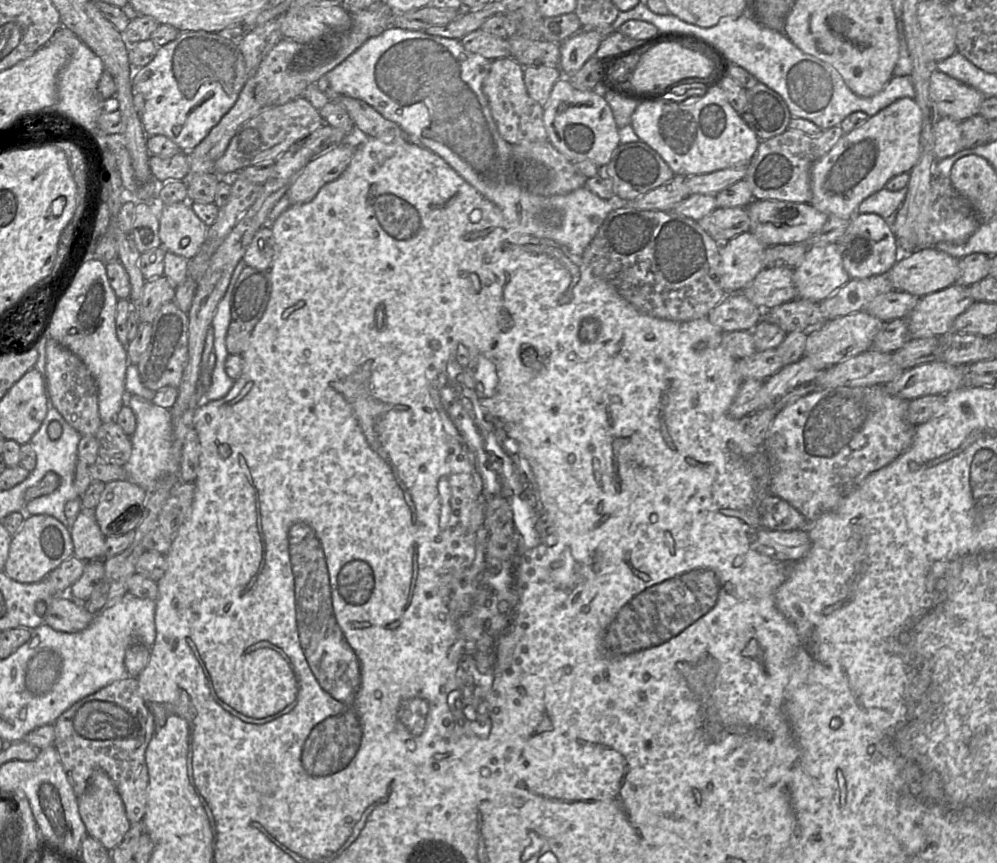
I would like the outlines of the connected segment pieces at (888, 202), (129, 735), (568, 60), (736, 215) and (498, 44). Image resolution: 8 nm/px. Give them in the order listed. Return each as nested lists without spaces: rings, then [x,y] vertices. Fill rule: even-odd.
[[[886,187],[864,199],[857,208],[857,213],[874,213],[889,220],[895,215],[906,198],[908,188],[890,191]]]
[[[137,677],[115,681],[72,705],[53,723],[54,746],[76,796],[87,788],[88,781],[97,768],[105,771],[120,794],[131,824],[140,822],[146,812],[149,774],[145,760],[147,746],[154,734],[154,717],[138,691]]]
[[[594,29],[580,30],[559,44],[561,58],[559,69],[563,76],[576,73],[593,57],[602,41],[602,35]]]
[[[746,207],[716,208],[697,222],[719,243],[726,242],[750,229],[750,218]]]
[[[481,29],[468,33],[460,41],[470,52],[480,54],[490,60],[511,55],[508,39],[494,36]]]

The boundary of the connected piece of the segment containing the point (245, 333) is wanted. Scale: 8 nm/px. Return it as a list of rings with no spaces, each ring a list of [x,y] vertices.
[[[245,266],[234,285],[231,299],[231,321],[226,334],[229,354],[241,355],[248,347],[250,335],[261,319],[271,293],[269,270]]]

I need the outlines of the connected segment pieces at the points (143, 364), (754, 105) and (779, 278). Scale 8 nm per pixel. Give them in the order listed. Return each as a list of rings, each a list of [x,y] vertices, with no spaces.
[[[170,301],[160,307],[151,324],[150,342],[137,364],[141,383],[154,392],[165,386],[178,388],[188,362],[188,315]]]
[[[762,83],[746,90],[747,104],[740,114],[760,141],[789,129],[791,115],[782,97]]]
[[[767,267],[740,293],[763,311],[773,309],[797,298],[793,269]]]

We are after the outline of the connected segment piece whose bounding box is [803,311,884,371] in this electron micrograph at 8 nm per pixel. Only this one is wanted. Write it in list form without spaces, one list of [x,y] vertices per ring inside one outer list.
[[[865,311],[836,317],[806,339],[803,357],[818,371],[826,370],[850,357],[871,349],[873,339],[883,325],[883,321]]]

